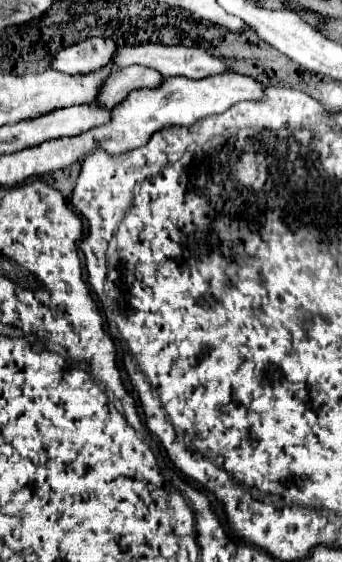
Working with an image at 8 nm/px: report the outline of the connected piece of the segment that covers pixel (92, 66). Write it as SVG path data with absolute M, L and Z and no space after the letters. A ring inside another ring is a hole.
M90 37L78 45L62 49L52 59L52 67L62 73L90 73L104 67L112 53L116 51L116 41L106 37Z

